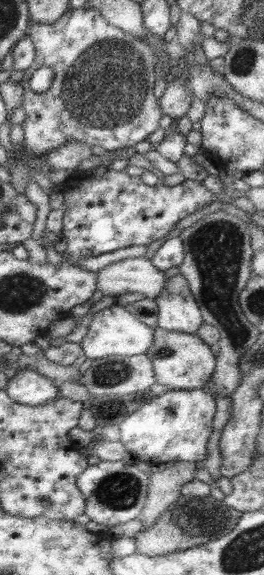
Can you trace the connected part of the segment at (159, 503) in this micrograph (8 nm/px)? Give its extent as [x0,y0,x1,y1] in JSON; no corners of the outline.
[135,462,196,531]

